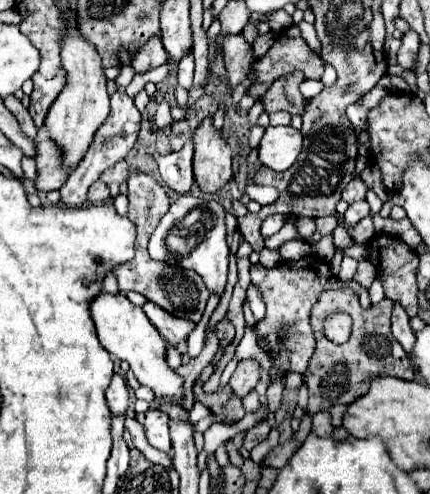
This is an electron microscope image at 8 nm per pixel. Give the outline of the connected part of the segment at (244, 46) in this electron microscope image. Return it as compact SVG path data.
M227 35L227 37L223 37L221 51L225 57L225 65L227 65L229 85L235 87L245 79L247 69L255 61L253 47L245 41L243 35Z

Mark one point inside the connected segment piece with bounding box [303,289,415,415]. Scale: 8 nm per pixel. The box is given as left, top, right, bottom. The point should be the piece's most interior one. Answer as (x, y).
(337, 374)

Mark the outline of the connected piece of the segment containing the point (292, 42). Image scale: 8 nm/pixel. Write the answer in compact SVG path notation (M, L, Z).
M297 25L285 29L275 41L275 45L267 51L267 55L257 59L253 67L257 71L257 81L253 83L249 93L255 99L263 97L279 77L295 69L303 71L305 79L321 79L323 75L321 57L307 47Z

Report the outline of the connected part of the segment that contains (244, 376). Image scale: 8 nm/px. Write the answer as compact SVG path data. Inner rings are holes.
M241 359L235 373L229 379L229 387L235 391L235 395L239 395L241 399L255 389L257 381L259 381L259 363L253 359Z

